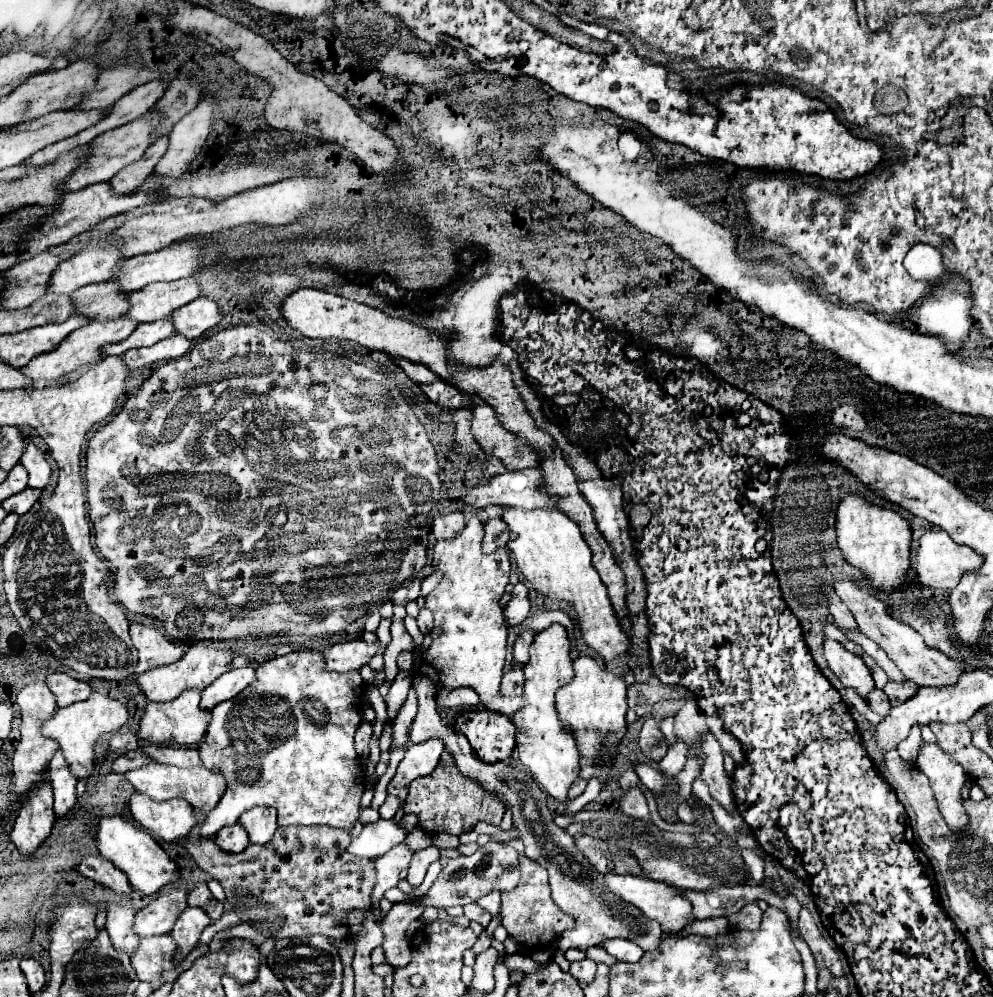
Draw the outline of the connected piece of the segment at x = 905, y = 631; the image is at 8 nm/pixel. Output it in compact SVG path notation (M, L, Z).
M840 576L834 588L836 588L836 594L840 596L840 600L854 614L860 632L864 632L870 640L874 640L888 654L888 658L902 670L902 674L908 680L916 682L918 686L928 686L928 688L952 686L952 684L956 684L958 676L962 676L968 670L976 670L976 664L974 666L964 666L962 662L956 662L956 660L948 658L940 650L926 646L924 638L912 626L908 626L904 622L898 622L896 618L890 616L886 602L880 602L878 596L872 594L872 590L868 586L860 586L860 584L844 580L844 576Z

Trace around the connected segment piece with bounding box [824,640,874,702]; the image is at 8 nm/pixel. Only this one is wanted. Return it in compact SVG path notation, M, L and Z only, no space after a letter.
M824 640L824 656L828 660L830 670L840 678L846 688L854 688L856 694L868 702L868 692L874 690L874 680L870 668L864 664L860 656L850 654L842 644L834 640Z

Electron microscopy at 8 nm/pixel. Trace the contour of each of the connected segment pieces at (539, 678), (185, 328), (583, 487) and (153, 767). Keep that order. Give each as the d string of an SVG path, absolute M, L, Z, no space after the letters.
M552 624L550 628L538 632L530 648L530 662L524 666L524 708L512 716L520 762L532 770L534 780L556 800L566 800L566 792L580 772L576 740L568 730L562 728L554 708L554 694L558 688L568 684L568 680L572 680L572 672L574 668L566 628Z
M196 298L184 308L178 308L172 312L172 324L176 324L176 334L188 336L188 340L198 338L204 330L216 326L222 320L220 310L216 308L216 302L208 298Z
M582 480L580 482L580 492L586 498L586 502L592 506L598 530L604 534L604 538L612 546L614 556L620 556L622 554L620 526L618 526L618 520L616 520L616 506L610 498L610 492L606 488L600 488L592 480Z
M152 762L140 770L132 770L124 774L126 780L142 794L150 796L152 800L172 800L172 798L184 798L190 806L200 808L204 812L210 812L212 808L216 808L216 804L220 802L222 794L226 792L226 780L222 774L212 774L208 772L208 768L178 768L178 766L170 766L170 764L158 764Z

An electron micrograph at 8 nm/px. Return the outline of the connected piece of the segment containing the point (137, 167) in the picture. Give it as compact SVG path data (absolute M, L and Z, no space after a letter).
M162 136L152 144L152 148L148 148L148 152L144 152L144 156L136 164L122 168L110 180L112 192L116 192L116 196L126 196L128 192L136 192L136 188L140 188L140 184L144 184L144 180L154 172L154 166L164 156L166 148L168 148L168 136Z

